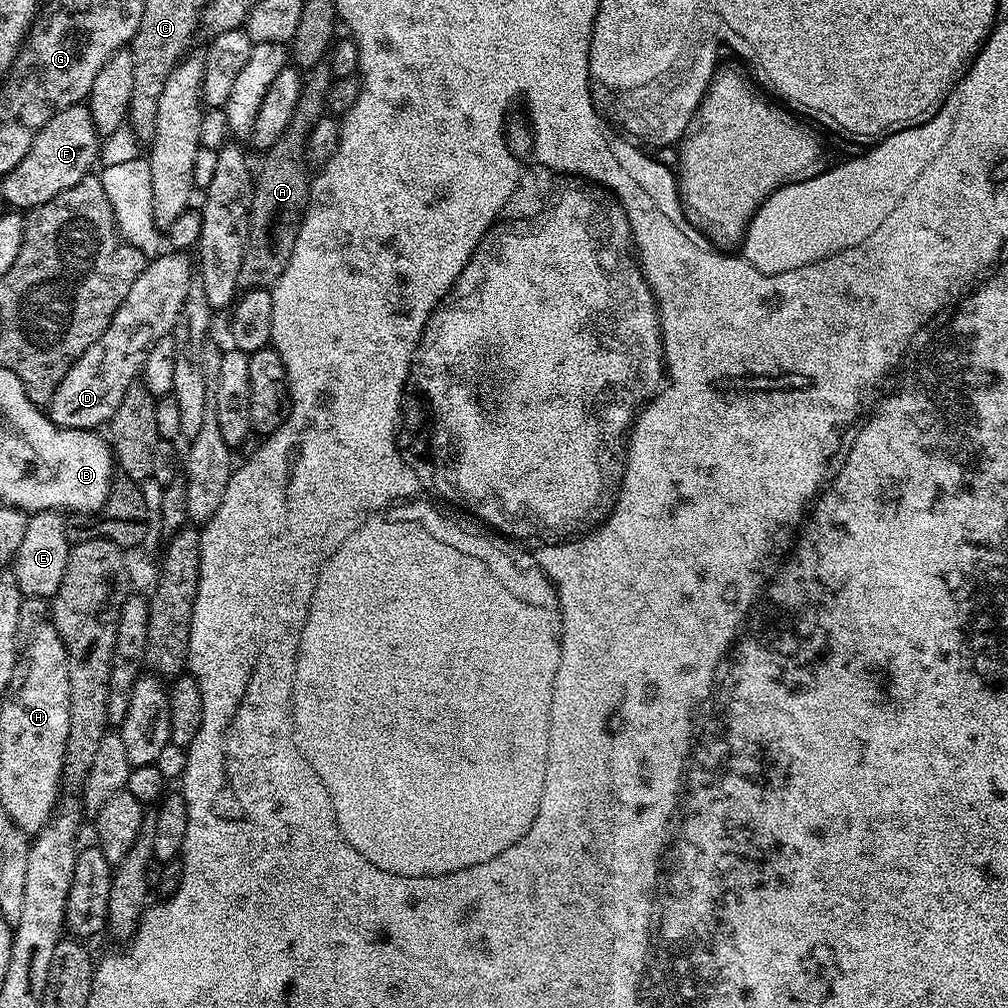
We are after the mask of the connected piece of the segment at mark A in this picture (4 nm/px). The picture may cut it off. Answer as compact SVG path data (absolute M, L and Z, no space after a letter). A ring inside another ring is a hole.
M321 62L307 69L303 77L304 88L300 92L294 118L290 118L290 126L286 126L282 138L278 138L278 142L274 142L274 146L263 153L264 165L261 166L260 172L258 168L255 173L252 205L248 208L248 237L242 254L242 274L238 274L241 289L275 288L278 278L282 278L282 270L286 270L286 262L290 262L290 254L294 254L294 242L298 242L298 230L302 226L304 211L308 208L310 172L304 169L306 141L312 132L312 127L319 122L321 116L325 115L333 79L331 63Z

